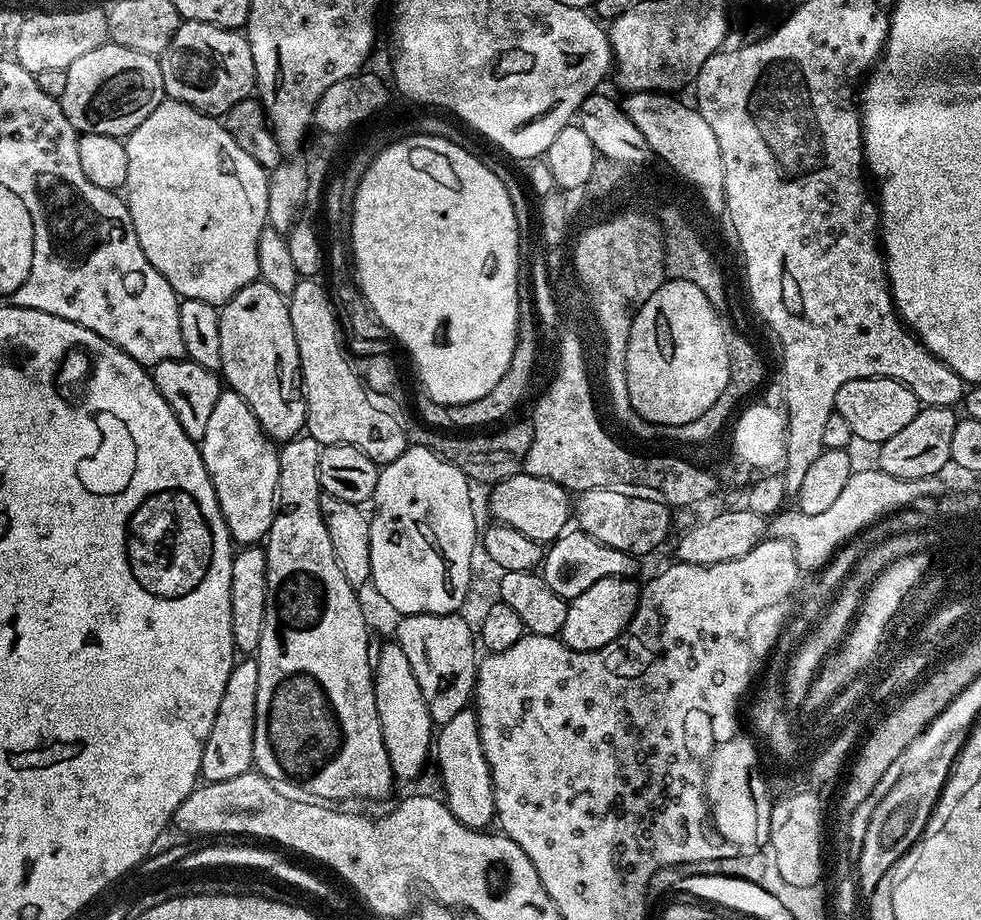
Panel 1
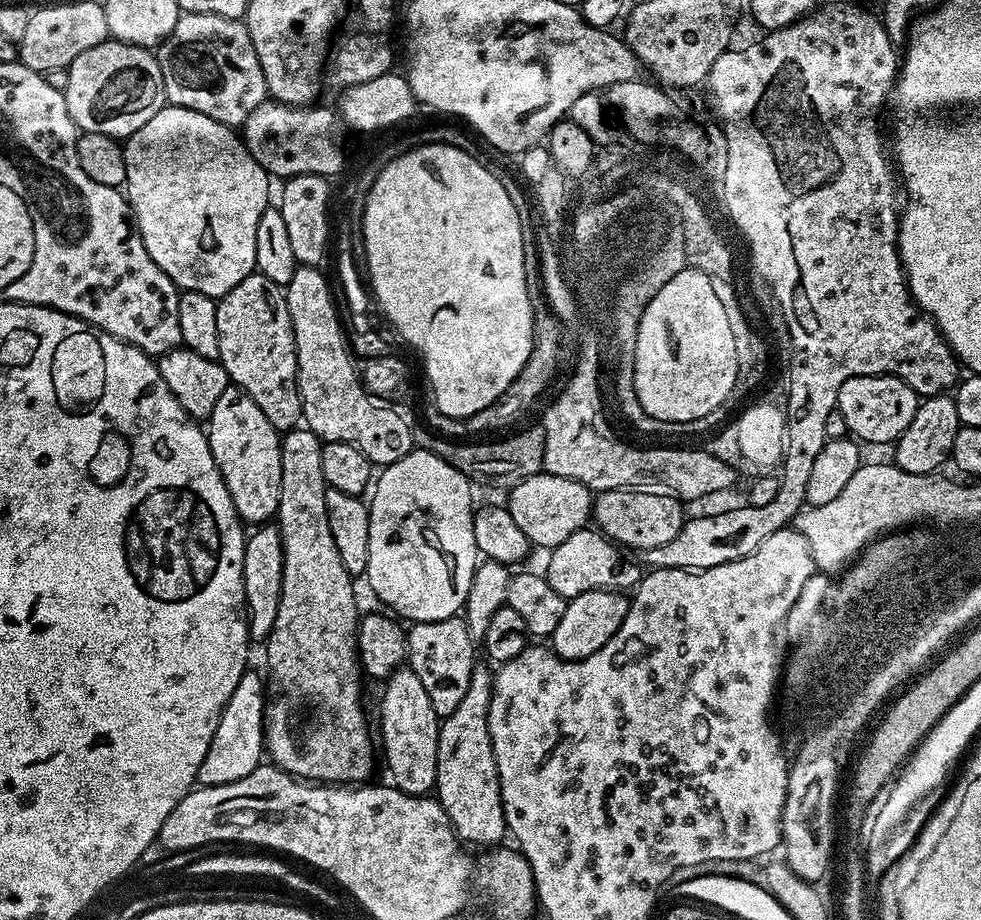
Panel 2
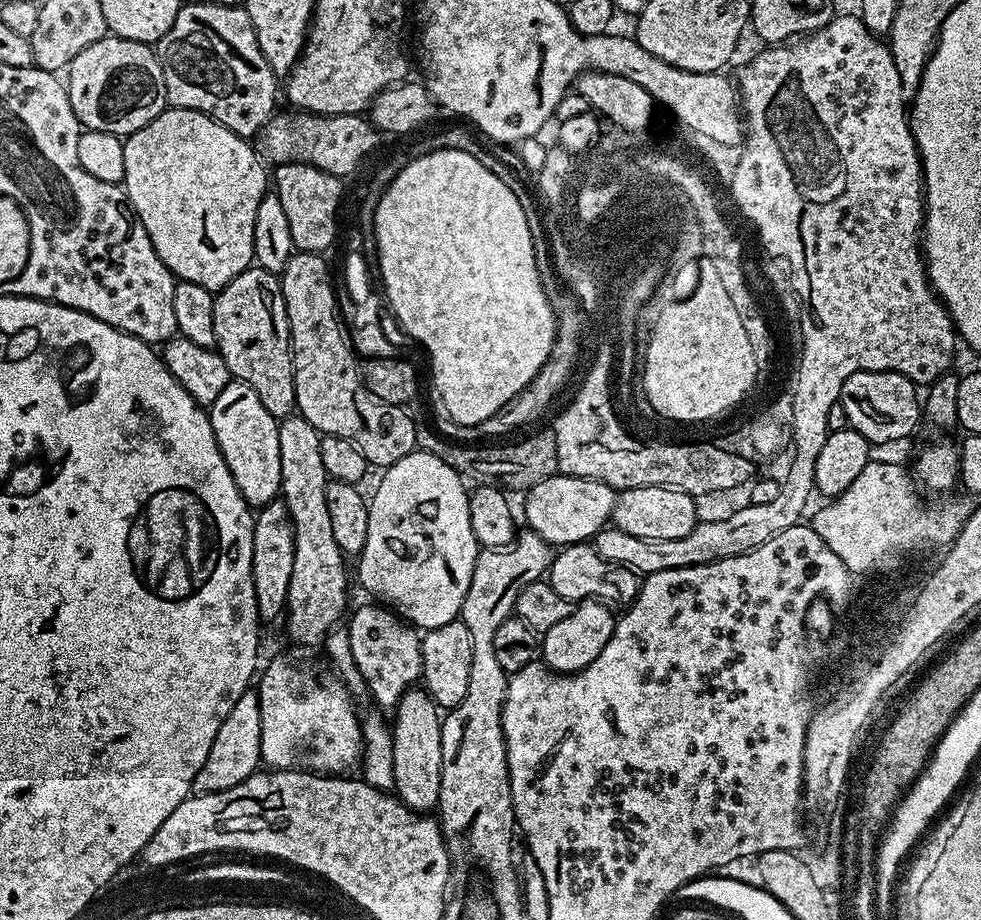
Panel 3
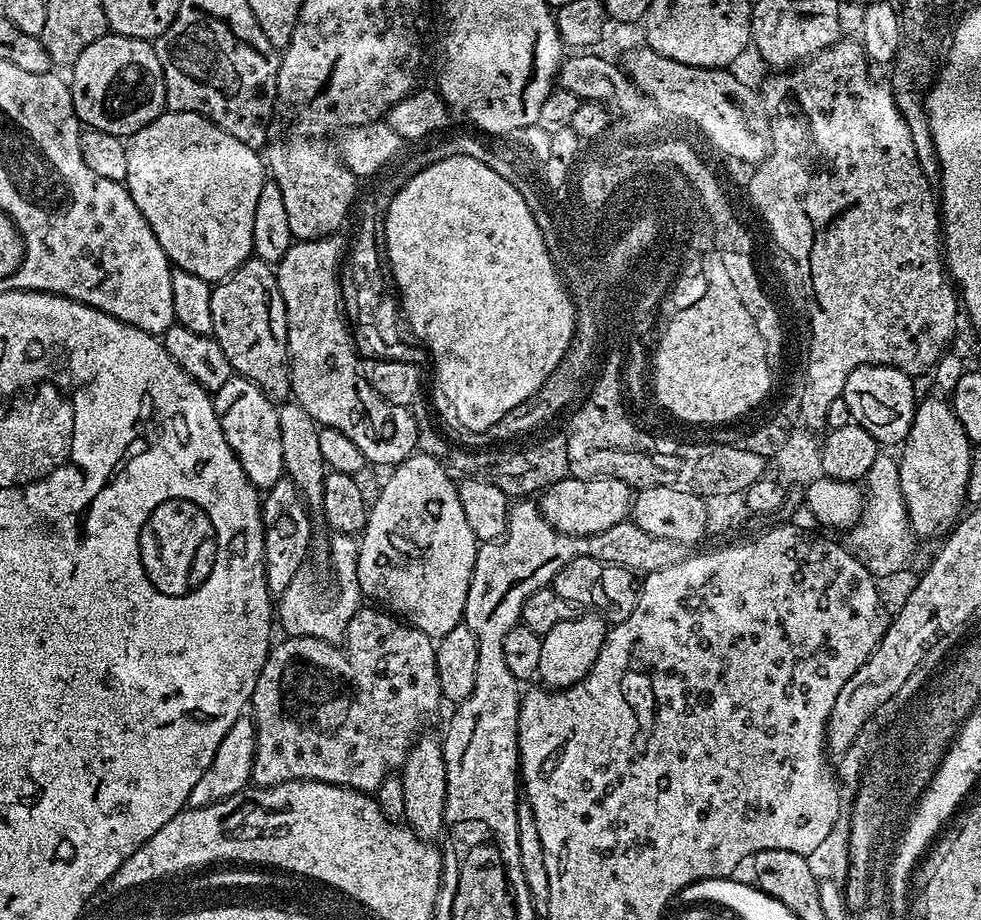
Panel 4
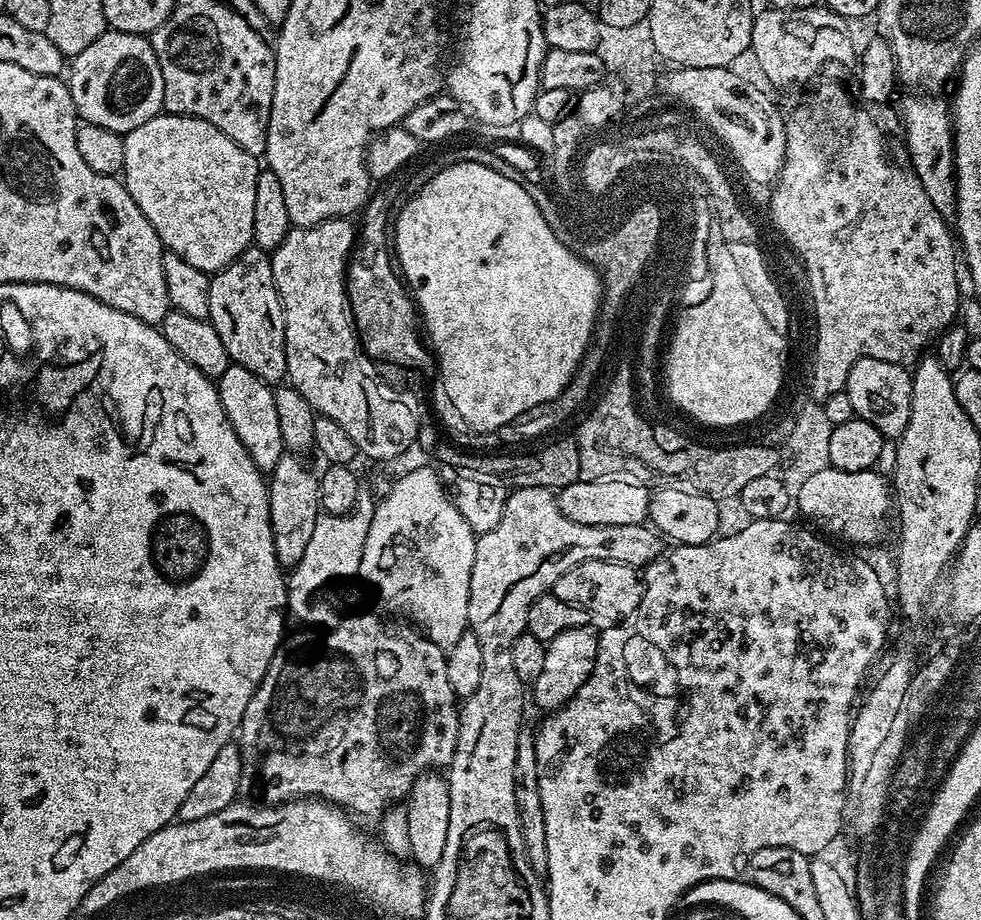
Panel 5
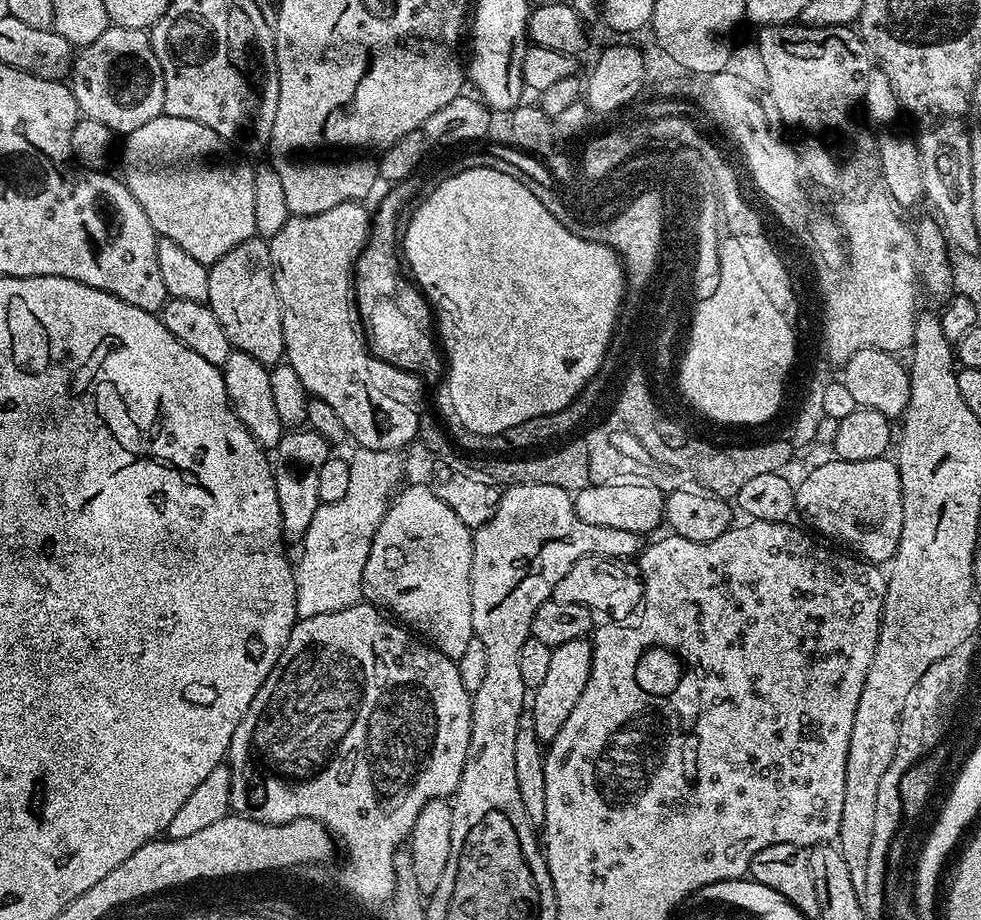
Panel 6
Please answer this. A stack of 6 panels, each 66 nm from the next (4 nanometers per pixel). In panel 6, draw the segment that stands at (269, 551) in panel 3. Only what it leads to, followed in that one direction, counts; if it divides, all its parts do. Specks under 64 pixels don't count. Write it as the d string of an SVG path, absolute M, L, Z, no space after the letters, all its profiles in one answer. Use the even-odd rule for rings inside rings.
M311 428L287 431L280 437L272 452L272 477L278 490L278 510L282 510L282 530L285 541L303 541L314 510L318 510L318 470L331 457L331 445Z

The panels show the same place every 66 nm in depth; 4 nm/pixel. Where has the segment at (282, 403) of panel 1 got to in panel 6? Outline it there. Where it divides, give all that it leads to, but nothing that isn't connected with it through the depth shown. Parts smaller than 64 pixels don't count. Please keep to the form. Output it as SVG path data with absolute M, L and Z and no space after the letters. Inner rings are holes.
M254 235L218 258L218 262L208 269L210 294L207 303L214 310L214 318L218 318L222 330L226 330L226 338L230 338L233 349L245 352L265 366L285 359L282 310L274 286L268 246L269 241L265 237Z

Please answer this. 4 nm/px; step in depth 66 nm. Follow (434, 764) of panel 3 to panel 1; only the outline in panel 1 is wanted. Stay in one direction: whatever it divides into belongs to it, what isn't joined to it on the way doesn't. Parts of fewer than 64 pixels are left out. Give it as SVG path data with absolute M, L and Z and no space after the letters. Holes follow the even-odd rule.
M389 642L384 644L380 648L380 653L375 653L374 656L374 675L372 677L374 682L374 702L376 703L376 709L378 710L378 722L382 726L382 742L386 742L386 754L390 758L390 766L392 767L393 777L397 781L400 780L412 780L420 771L424 768L424 763L429 763L430 753L434 748L434 725L430 718L430 710L426 710L426 698L422 698L422 686L418 686L418 678L414 678L414 670L410 666L410 661L407 660L406 654L402 654L402 646L395 642Z

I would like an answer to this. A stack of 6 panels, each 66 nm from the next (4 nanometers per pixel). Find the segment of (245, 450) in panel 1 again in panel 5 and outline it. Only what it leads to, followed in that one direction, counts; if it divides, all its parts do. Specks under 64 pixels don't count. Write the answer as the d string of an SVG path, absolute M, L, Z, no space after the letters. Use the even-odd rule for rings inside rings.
M229 363L226 374L220 376L218 387L224 413L228 415L234 434L238 434L242 446L246 446L250 458L261 470L272 469L286 452L282 442L282 430L278 430L278 410L274 406L275 391L266 381L250 374L250 370L233 363Z

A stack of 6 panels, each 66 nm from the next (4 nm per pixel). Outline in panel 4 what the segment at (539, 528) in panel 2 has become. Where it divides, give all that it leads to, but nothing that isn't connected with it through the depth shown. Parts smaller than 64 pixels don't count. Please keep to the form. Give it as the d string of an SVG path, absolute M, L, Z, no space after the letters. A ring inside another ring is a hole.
M601 478L598 480L559 480L554 486L544 489L538 500L540 513L560 532L571 536L589 536L602 530L610 530L610 526L618 526L618 522L629 519L634 489L631 484L618 478Z

